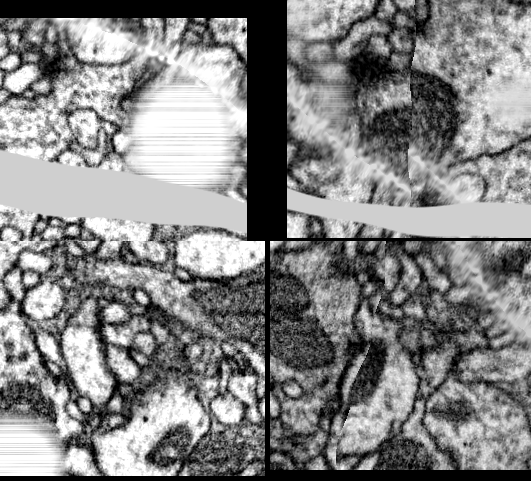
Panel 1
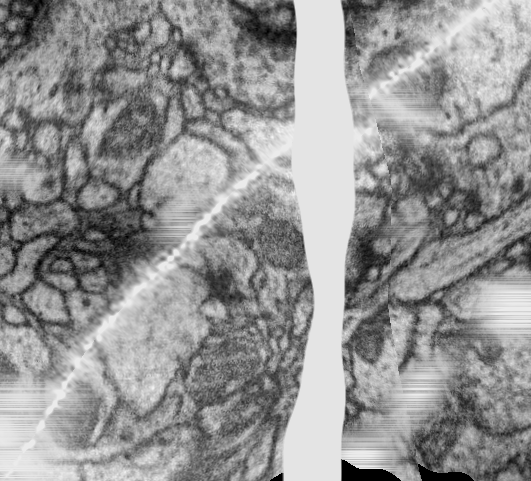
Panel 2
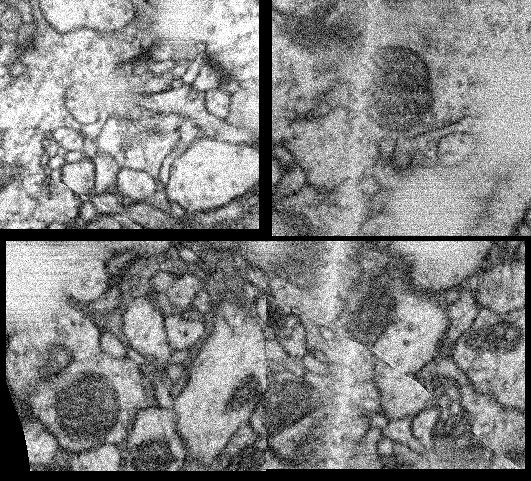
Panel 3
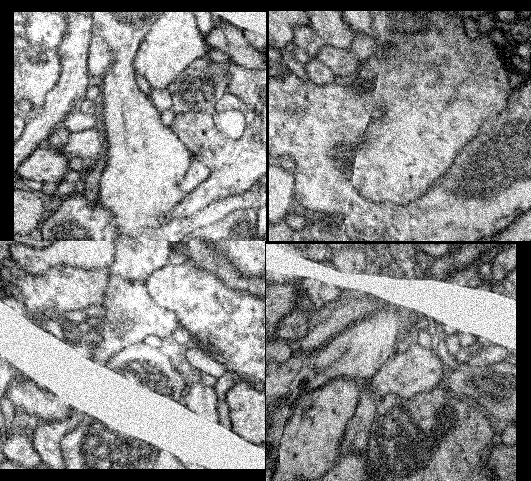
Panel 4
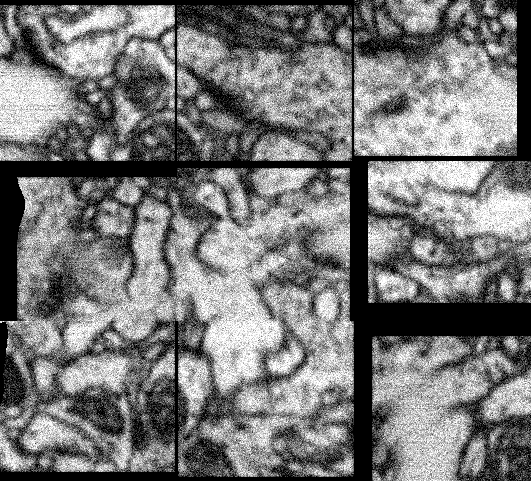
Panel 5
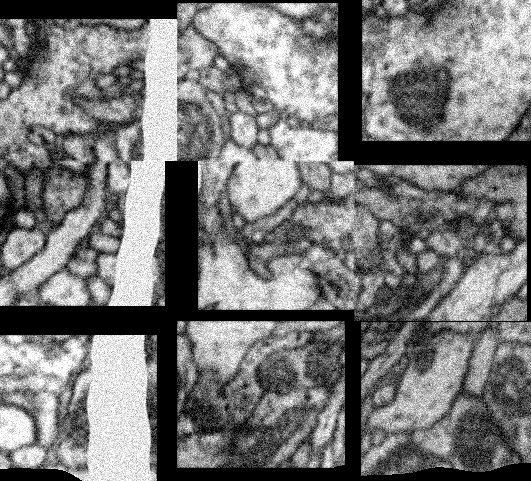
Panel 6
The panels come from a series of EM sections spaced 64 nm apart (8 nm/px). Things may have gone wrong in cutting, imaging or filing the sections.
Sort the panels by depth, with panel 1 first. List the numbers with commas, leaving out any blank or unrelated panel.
1, 3, 2, 6, 4, 5

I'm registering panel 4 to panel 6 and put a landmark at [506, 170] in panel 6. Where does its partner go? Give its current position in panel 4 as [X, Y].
[459, 187]

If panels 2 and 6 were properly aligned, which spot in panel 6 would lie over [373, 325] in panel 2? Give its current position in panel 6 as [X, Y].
[437, 327]

